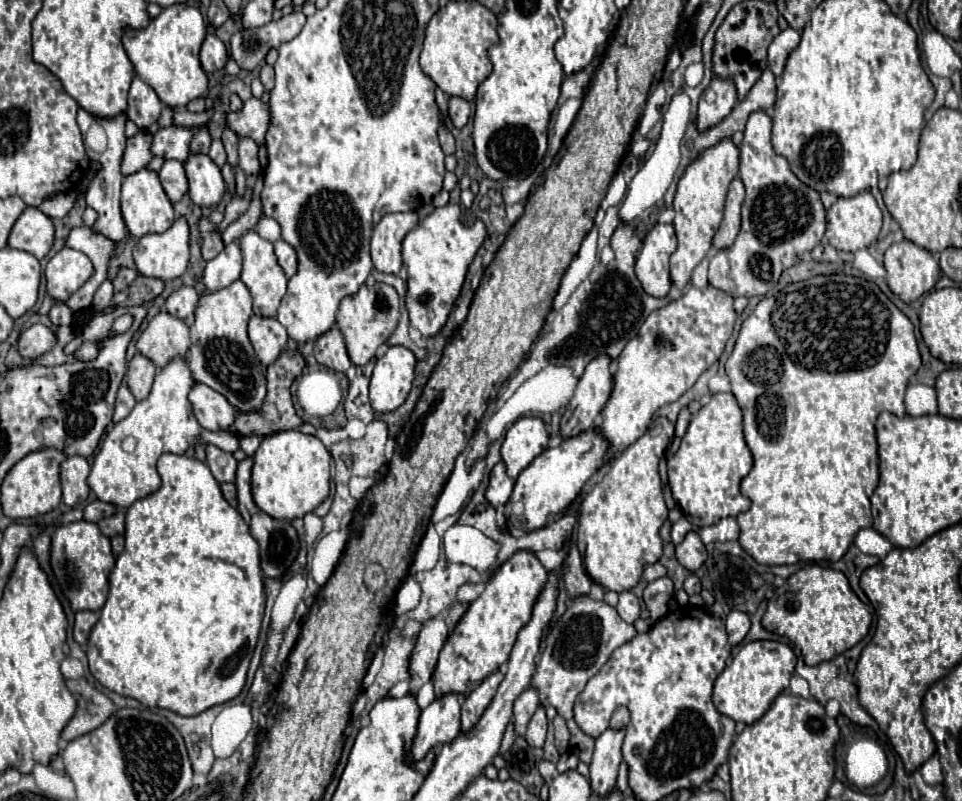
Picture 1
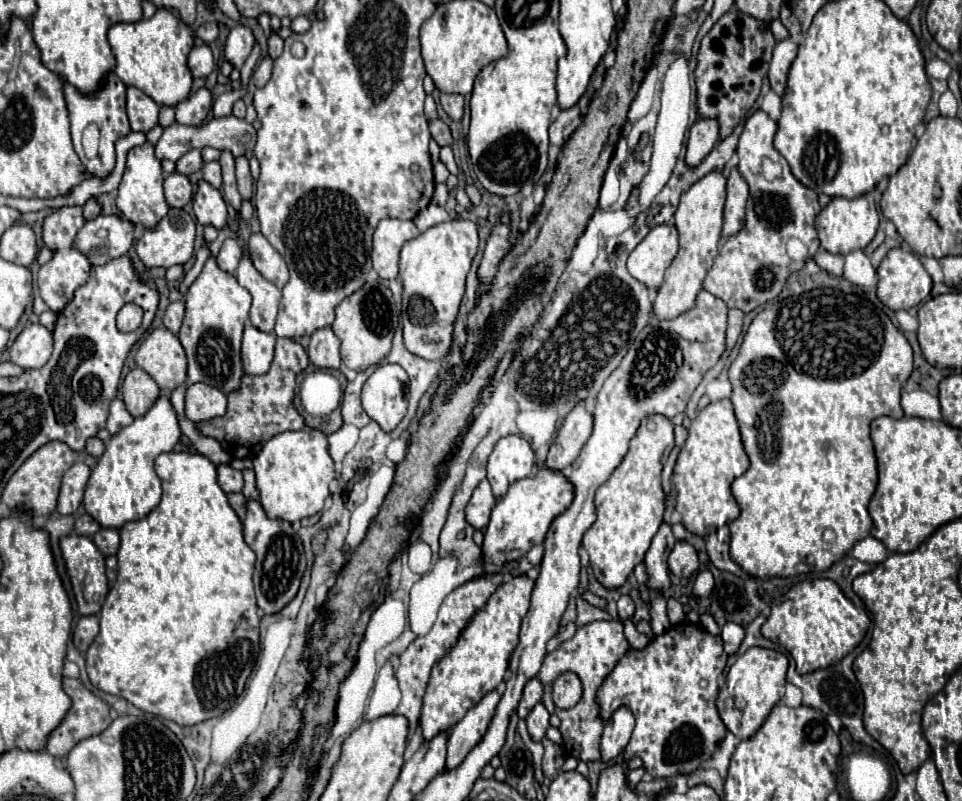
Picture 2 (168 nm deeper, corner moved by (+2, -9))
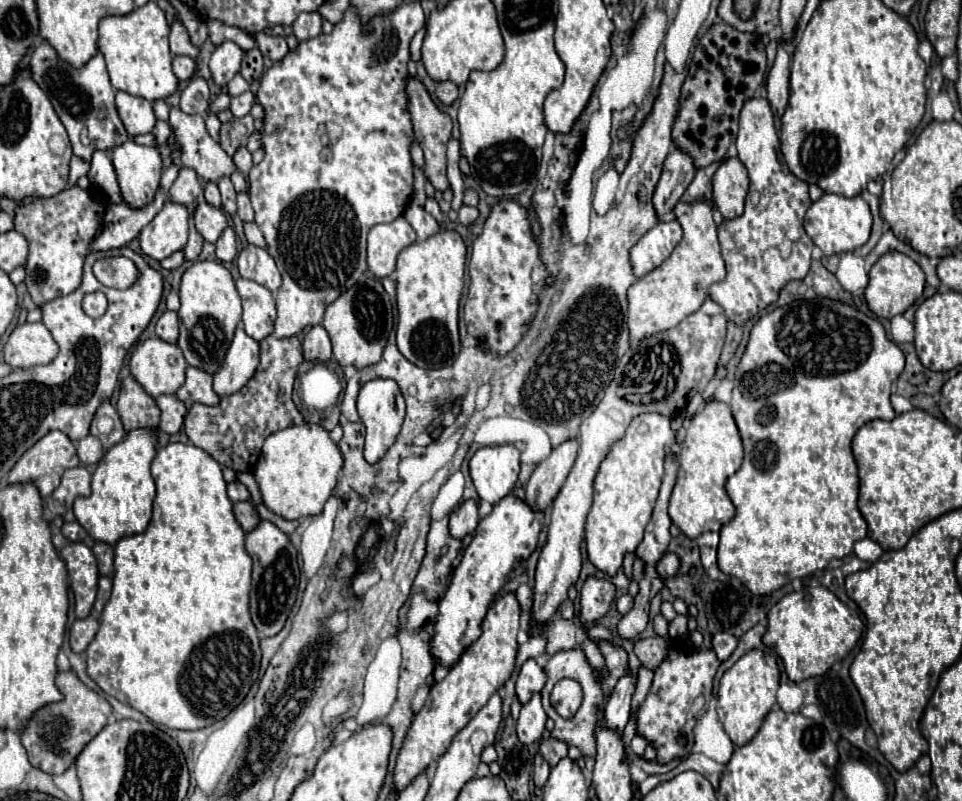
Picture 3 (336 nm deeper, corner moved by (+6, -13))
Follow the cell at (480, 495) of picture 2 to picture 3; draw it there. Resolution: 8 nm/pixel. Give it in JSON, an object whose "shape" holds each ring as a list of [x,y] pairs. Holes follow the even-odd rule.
{"shape":[[[466,499],[458,505],[458,509],[452,511],[452,523],[450,523],[450,533],[456,539],[464,539],[466,535],[474,533],[478,527],[480,515],[478,515],[478,503],[474,499]]]}

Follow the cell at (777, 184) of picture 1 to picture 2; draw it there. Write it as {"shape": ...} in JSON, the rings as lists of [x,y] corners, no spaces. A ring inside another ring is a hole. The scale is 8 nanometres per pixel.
{"shape":[[[762,109],[754,111],[746,123],[744,131],[738,141],[738,169],[742,177],[750,185],[750,197],[746,205],[746,223],[744,227],[728,237],[722,247],[720,255],[714,259],[712,269],[706,275],[704,289],[712,295],[720,297],[730,309],[736,307],[744,313],[754,311],[758,305],[772,301],[780,295],[788,275],[794,269],[794,261],[786,253],[786,243],[792,237],[798,237],[808,247],[808,257],[818,251],[818,235],[814,229],[814,217],[820,213],[818,195],[810,187],[804,187],[790,171],[786,159],[774,149],[772,141],[778,131],[774,119],[768,117]],[[768,157],[782,165],[782,177],[768,181],[762,175],[762,159]]]}

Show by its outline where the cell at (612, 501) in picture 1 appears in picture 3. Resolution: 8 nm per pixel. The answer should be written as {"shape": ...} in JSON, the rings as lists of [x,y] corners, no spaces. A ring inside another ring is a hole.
{"shape":[[[660,413],[638,415],[622,441],[618,441],[594,479],[594,503],[586,519],[586,551],[596,569],[614,577],[622,567],[624,555],[634,553],[642,541],[644,529],[656,505],[660,481],[664,477],[664,459],[674,443],[670,419]]]}

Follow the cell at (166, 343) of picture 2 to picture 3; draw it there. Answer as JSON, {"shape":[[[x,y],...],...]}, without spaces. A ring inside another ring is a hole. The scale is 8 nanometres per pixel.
{"shape":[[[158,337],[146,339],[132,351],[130,371],[144,391],[152,397],[174,395],[184,383],[188,363],[180,347]]]}

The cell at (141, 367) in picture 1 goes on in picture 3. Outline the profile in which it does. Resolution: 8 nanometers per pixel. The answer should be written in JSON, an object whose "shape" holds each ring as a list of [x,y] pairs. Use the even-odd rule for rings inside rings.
{"shape":[[[132,375],[122,379],[116,409],[126,431],[136,427],[158,427],[160,423],[160,409],[154,397],[150,397]]]}

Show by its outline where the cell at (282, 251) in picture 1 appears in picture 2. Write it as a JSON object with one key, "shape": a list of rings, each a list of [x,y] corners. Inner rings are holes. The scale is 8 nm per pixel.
{"shape":[[[254,233],[248,239],[248,257],[252,259],[254,267],[260,271],[260,275],[272,283],[276,283],[280,289],[288,281],[288,269],[282,259],[282,255],[264,239],[262,233]]]}

